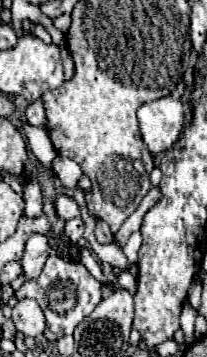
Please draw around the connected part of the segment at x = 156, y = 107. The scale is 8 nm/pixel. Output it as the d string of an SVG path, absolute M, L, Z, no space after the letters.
M164 96L138 108L140 132L152 154L168 150L184 128L184 106L178 98Z

